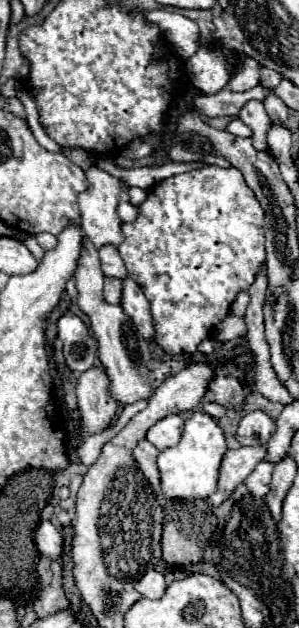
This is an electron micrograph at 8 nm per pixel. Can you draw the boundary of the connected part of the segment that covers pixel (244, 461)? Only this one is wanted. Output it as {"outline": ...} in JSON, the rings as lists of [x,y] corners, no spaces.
{"outline":[[[240,447],[226,451],[220,467],[220,479],[218,489],[214,495],[206,499],[210,507],[218,507],[224,499],[232,495],[232,491],[250,475],[250,471],[264,459],[266,449],[264,447]]]}

